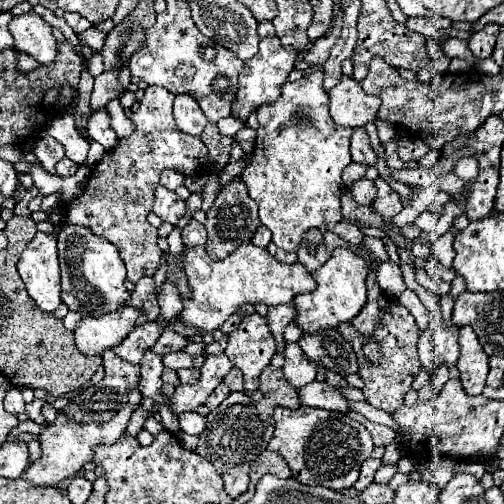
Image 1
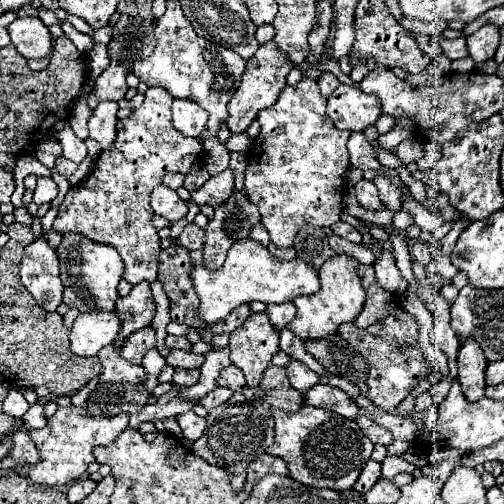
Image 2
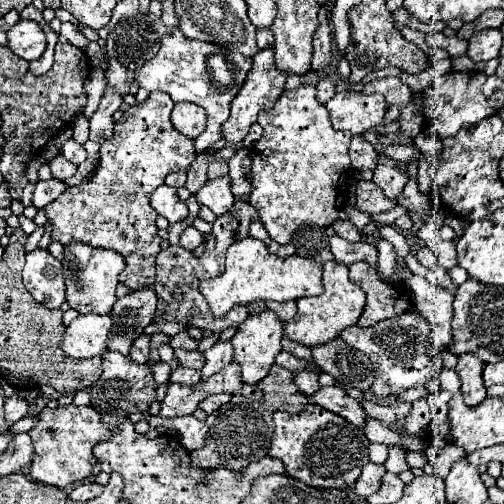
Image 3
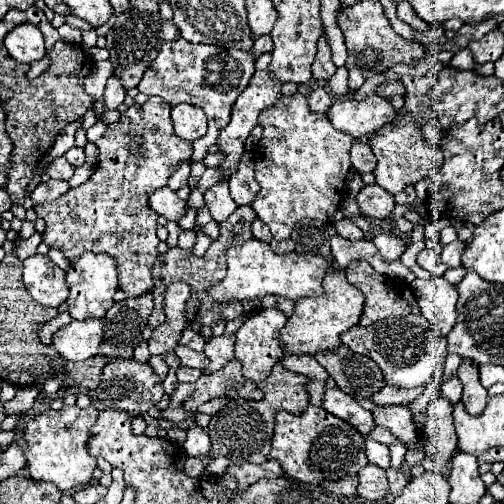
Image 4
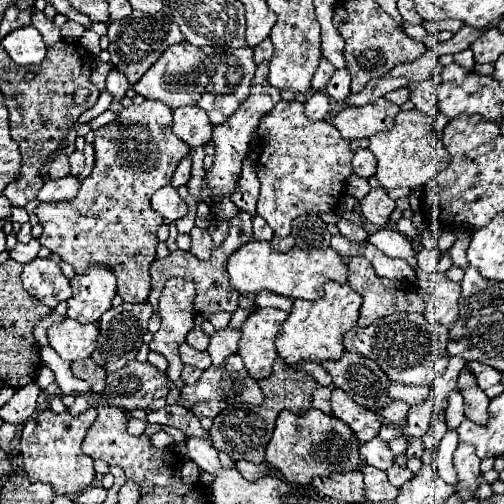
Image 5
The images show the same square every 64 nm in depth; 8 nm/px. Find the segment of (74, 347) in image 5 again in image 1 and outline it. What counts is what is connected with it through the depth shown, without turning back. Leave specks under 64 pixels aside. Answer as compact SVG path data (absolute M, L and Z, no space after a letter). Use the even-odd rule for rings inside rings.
M122 306L118 312L102 314L102 316L88 316L84 318L74 336L76 346L80 352L88 356L98 356L106 348L118 346L132 328L136 328L136 320L140 318L140 310L132 306Z

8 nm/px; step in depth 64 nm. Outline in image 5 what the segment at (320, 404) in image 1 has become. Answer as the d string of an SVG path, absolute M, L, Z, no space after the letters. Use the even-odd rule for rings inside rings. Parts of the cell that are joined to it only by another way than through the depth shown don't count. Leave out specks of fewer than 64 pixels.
M334 388L330 396L330 404L332 404L332 414L342 422L346 422L356 432L360 442L368 442L378 434L378 428L382 426L378 414L356 404L344 390Z

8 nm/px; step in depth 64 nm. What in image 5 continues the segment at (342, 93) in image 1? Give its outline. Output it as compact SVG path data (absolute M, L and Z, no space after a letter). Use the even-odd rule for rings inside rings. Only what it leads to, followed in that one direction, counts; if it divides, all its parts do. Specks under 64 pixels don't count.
M386 98L374 100L366 106L344 106L338 114L334 114L332 124L338 128L338 132L348 138L370 138L382 130L388 130L394 126L394 118L400 112L400 108Z

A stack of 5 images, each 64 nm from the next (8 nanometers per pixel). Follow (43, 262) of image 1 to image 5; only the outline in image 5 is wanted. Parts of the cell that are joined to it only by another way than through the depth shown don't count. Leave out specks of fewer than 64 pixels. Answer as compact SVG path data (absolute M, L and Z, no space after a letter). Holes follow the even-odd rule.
M34 258L32 262L24 264L22 282L24 290L48 308L56 308L60 302L66 302L72 296L68 278L50 258Z

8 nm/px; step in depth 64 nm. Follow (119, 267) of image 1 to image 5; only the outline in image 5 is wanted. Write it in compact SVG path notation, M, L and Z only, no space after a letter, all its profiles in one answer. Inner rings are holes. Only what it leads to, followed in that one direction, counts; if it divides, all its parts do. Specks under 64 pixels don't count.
M92 264L88 272L70 278L72 298L68 300L68 318L82 324L98 322L100 316L112 306L116 294L116 276L110 268L102 264Z

